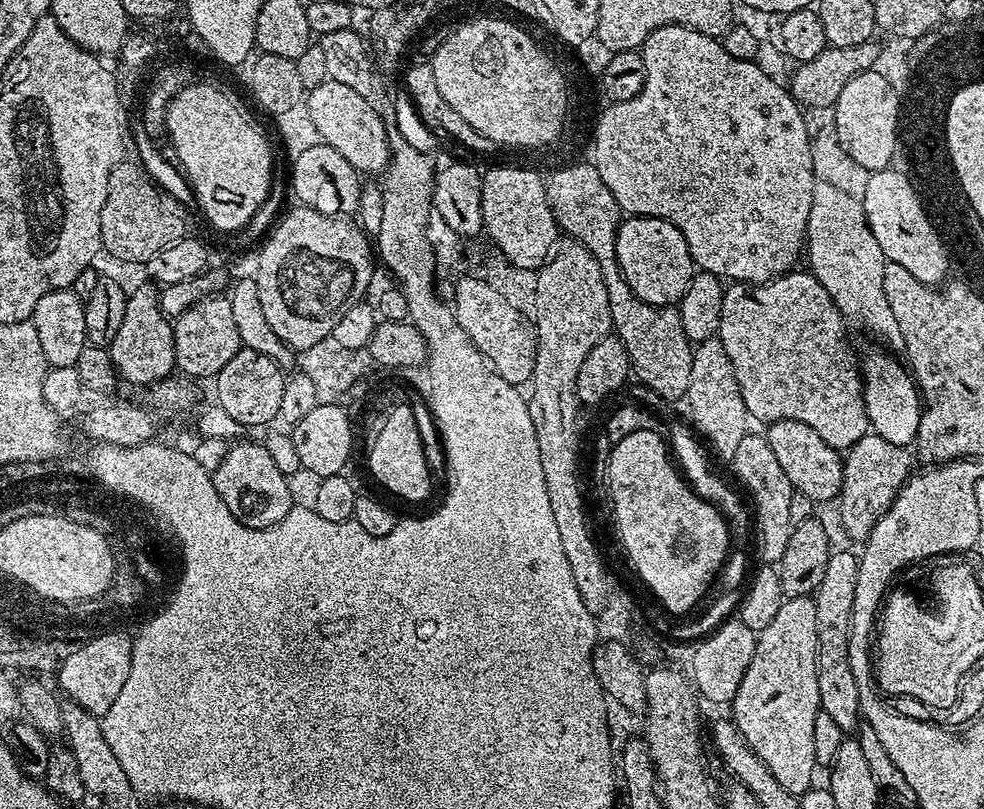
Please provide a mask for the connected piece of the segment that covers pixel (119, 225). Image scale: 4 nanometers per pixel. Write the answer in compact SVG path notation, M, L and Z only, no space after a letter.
M135 159L121 160L114 170L110 170L110 182L106 182L106 202L102 206L102 222L100 223L100 242L105 253L109 252L116 260L125 260L128 264L143 265L162 246L170 246L170 242L178 242L183 236L189 235L189 209L180 204L152 180L143 165Z

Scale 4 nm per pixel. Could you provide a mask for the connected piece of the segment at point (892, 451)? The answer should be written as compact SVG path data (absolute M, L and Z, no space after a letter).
M869 434L858 438L858 442L854 442L854 446L843 453L842 459L844 473L838 497L840 524L850 539L863 542L874 530L878 518L890 510L894 498L908 480L913 471L914 452L911 447L886 442L886 438Z

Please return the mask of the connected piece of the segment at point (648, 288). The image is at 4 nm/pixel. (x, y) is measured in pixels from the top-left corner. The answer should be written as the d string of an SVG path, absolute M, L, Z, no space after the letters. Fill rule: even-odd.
M628 216L621 219L616 235L616 261L630 290L634 290L642 302L657 306L679 305L694 275L686 238L682 238L682 234L670 222L653 216Z

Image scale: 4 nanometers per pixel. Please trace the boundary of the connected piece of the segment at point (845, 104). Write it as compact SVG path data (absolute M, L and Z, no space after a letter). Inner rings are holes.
M880 70L863 72L842 89L834 105L836 112L836 140L843 155L859 164L868 164L868 168L880 168L892 152L892 124L896 124L896 107L901 100L888 77Z

